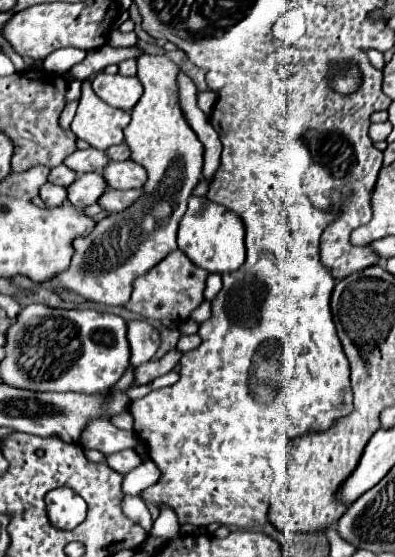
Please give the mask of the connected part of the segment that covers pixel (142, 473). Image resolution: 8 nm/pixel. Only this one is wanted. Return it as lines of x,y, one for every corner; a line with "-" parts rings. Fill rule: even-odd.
143,465
135,467
135,471
129,471
127,475
123,475
123,491
129,495
139,495
143,489
147,489
149,485
153,485
159,479
159,471
145,471

